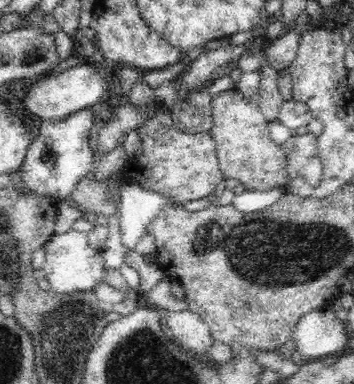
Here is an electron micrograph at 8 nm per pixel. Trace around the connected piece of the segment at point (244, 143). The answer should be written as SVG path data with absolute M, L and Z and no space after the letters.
M238 89L225 90L212 96L212 126L208 134L213 138L220 170L230 183L243 185L251 191L269 191L273 187L286 190L293 174L288 169L284 146L269 136L270 122L261 111L257 99L248 98Z

